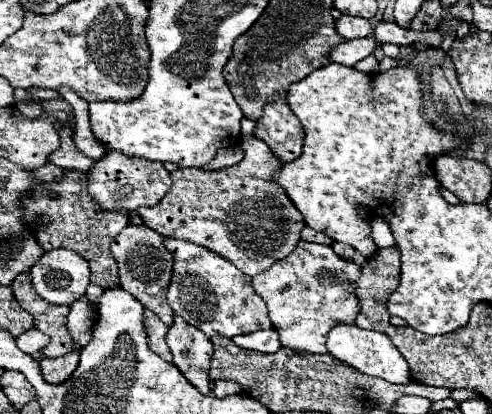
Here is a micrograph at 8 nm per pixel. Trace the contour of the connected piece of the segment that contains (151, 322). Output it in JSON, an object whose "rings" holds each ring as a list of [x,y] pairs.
{"rings":[[[146,310],[146,330],[148,330],[148,344],[150,348],[164,360],[172,362],[172,354],[168,350],[168,344],[164,340],[166,332],[168,332],[168,326],[162,324],[162,320],[158,320],[158,316],[154,316],[154,312]]]}

